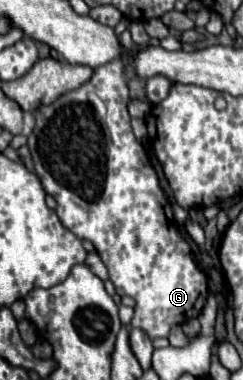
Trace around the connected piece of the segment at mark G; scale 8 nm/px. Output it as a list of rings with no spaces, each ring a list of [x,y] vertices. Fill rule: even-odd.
[[[116,60],[116,62],[108,62],[100,68],[94,70],[92,78],[88,82],[84,82],[80,88],[68,92],[68,94],[62,94],[54,104],[50,104],[48,108],[46,106],[40,106],[40,110],[34,112],[34,118],[36,118],[36,126],[34,126],[34,132],[28,136],[28,148],[30,148],[30,154],[32,154],[32,160],[34,160],[34,166],[36,166],[36,172],[40,176],[40,182],[44,186],[44,190],[48,194],[52,194],[56,198],[56,214],[60,218],[60,222],[70,230],[74,232],[80,240],[90,240],[98,252],[98,256],[102,258],[102,262],[106,264],[108,268],[108,274],[110,274],[110,280],[112,284],[116,286],[116,294],[118,296],[132,296],[136,300],[136,308],[134,308],[134,318],[130,322],[132,328],[140,328],[144,330],[150,338],[158,338],[158,336],[168,336],[170,328],[176,326],[176,324],[184,324],[186,320],[190,318],[196,318],[204,304],[206,304],[206,298],[208,298],[208,278],[206,274],[198,268],[194,256],[192,256],[192,248],[190,244],[184,240],[184,236],[178,232],[174,220],[172,220],[172,210],[170,210],[170,204],[168,200],[164,198],[164,192],[160,188],[160,182],[158,182],[158,176],[154,172],[154,168],[150,166],[148,162],[148,156],[142,148],[142,144],[134,138],[132,134],[132,128],[130,128],[130,114],[126,110],[126,104],[128,104],[128,88],[126,88],[126,74],[124,74],[124,60]],[[94,96],[98,96],[102,100],[102,106],[106,110],[106,114],[98,114],[98,108],[94,108]]]

